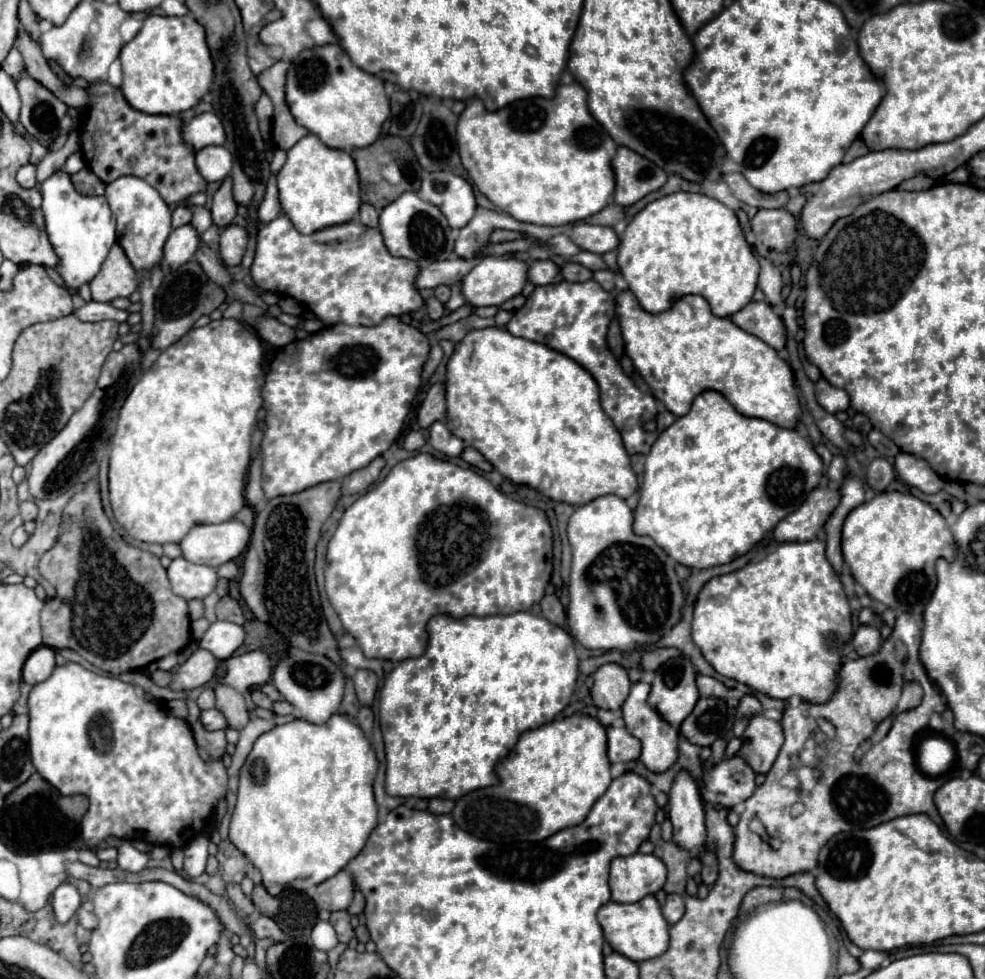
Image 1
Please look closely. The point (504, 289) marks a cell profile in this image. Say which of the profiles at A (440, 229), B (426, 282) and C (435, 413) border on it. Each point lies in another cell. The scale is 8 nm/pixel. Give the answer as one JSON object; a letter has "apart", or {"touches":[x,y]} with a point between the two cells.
{"A":"apart","B":{"touches":[470,270]},"C":"apart"}

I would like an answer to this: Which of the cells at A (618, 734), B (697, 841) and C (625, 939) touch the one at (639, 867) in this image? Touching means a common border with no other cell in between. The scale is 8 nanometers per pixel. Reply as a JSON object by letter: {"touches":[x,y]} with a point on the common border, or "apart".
{"A":"apart","B":"apart","C":{"touches":[632,902]}}

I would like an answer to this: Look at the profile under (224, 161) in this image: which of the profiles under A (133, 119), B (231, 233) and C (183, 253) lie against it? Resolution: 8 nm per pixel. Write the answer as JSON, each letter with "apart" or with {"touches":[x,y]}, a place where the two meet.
{"A":{"touches":[198,170]},"B":"apart","C":"apart"}

